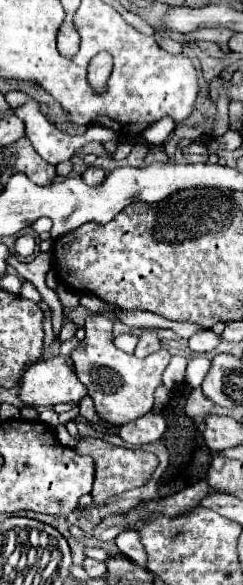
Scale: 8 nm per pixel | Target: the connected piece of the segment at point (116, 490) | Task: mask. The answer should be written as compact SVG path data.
M90 436L88 438L82 438L74 450L78 454L82 454L82 456L92 456L94 458L96 476L94 476L92 498L94 498L94 504L96 506L104 504L106 500L110 500L114 496L120 496L126 490L134 490L134 488L144 486L152 478L154 470L158 468L156 454L150 454L150 452L144 452L144 450L130 450L130 448L112 446L112 444L104 442L104 440L90 438Z

